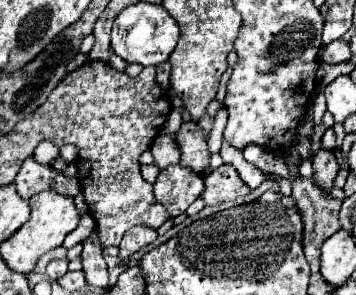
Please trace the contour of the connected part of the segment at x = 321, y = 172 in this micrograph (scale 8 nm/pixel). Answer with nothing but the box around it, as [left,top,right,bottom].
[313,150,339,192]

